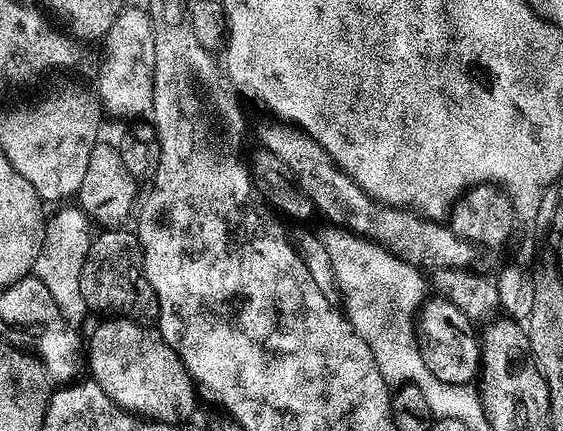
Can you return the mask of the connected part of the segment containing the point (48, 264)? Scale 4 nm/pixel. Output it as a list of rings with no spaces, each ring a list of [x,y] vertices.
[[[78,205],[67,206],[57,211],[52,218],[50,215],[43,227],[43,242],[39,246],[33,271],[33,277],[49,288],[57,308],[61,308],[63,319],[76,328],[89,312],[85,296],[81,296],[81,268],[85,268],[85,256],[89,252],[92,237],[93,223]]]

